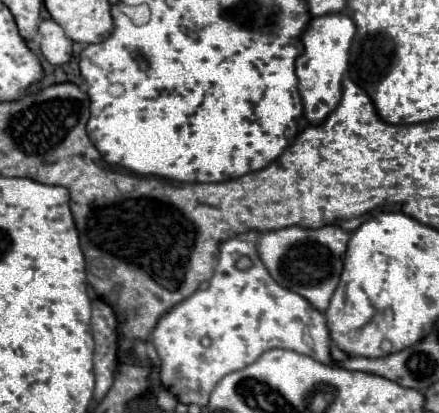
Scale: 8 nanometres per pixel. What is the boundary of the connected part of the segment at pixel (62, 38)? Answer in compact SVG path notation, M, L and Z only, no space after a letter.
M45 19L39 25L37 41L39 41L41 53L51 65L63 65L71 59L73 41L63 33L63 29L53 19Z

